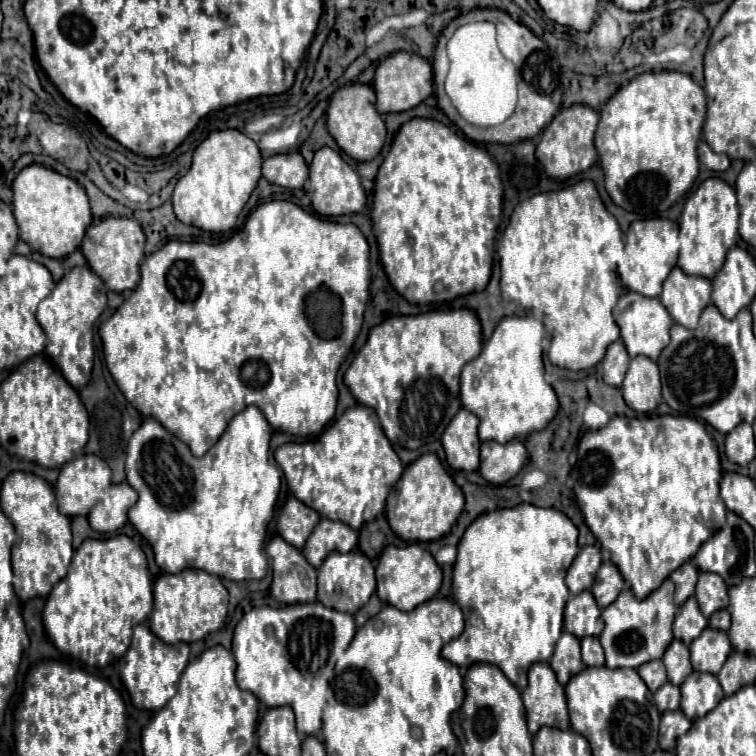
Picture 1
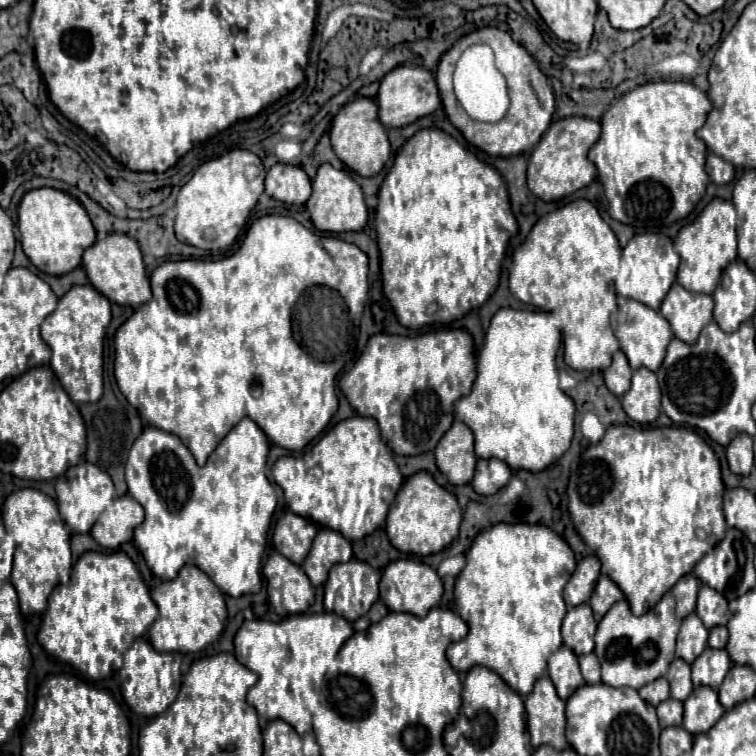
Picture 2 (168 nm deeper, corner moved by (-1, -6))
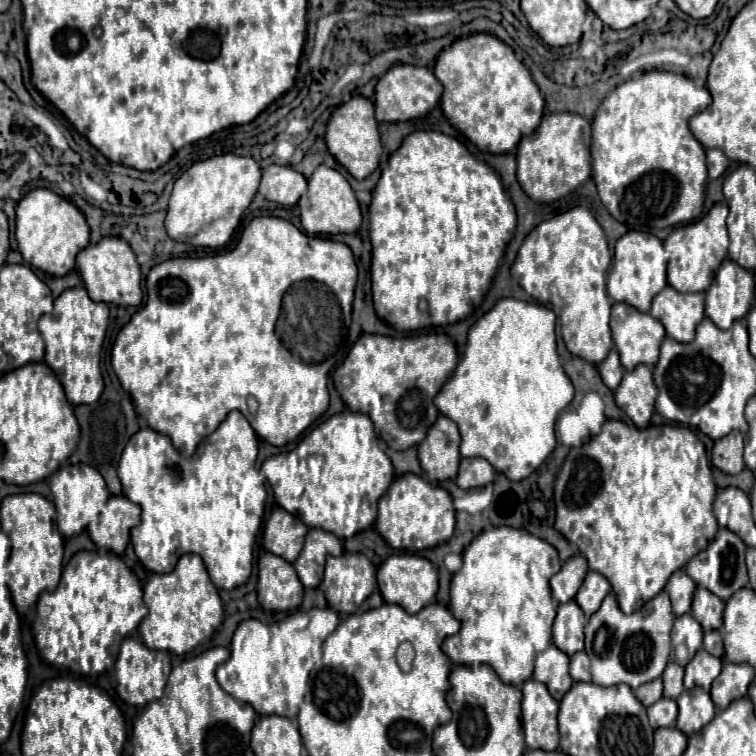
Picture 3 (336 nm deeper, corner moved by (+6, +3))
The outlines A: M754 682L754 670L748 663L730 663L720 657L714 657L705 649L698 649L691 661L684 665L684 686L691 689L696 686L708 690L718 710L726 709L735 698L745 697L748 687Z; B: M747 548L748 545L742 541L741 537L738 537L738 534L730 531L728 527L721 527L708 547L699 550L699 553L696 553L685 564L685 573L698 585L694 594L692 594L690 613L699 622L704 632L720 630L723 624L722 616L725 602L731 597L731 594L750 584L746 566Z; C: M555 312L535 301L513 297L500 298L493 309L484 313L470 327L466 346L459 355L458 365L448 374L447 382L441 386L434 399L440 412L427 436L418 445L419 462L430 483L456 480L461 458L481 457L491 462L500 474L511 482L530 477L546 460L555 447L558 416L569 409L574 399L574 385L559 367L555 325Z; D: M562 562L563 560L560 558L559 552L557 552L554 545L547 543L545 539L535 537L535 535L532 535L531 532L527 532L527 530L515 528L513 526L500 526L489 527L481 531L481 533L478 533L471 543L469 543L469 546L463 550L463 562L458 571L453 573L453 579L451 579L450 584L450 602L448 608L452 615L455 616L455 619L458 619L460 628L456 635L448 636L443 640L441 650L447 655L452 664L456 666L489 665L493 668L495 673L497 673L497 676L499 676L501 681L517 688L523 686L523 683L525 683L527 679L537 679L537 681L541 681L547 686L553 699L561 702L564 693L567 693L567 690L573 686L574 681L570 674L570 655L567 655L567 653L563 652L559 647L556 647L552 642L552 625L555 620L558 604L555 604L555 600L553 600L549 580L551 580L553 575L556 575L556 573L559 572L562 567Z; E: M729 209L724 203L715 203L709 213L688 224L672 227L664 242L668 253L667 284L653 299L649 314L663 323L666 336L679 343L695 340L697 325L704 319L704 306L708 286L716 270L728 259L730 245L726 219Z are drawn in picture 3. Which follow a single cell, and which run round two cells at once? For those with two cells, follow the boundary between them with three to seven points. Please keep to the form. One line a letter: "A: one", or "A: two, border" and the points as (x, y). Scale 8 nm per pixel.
A: two, border (724, 660), (718, 675), (710, 684), (709, 690)
B: two, border (698, 586), (702, 585), (708, 588), (724, 602)
C: two, border (440, 414), (448, 416), (458, 427), (460, 433), (458, 451), (462, 457)
D: two, border (552, 642), (534, 658), (532, 677)
E: two, border (668, 285), (670, 284), (681, 292), (704, 292)

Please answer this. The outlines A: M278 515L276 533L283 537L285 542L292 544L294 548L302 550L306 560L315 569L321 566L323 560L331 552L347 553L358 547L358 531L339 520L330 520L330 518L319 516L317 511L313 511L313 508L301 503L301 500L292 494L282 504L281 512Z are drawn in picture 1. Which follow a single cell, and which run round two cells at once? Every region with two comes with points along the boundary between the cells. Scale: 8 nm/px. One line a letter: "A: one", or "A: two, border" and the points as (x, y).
A: two, border (322, 517), (310, 531), (302, 549)

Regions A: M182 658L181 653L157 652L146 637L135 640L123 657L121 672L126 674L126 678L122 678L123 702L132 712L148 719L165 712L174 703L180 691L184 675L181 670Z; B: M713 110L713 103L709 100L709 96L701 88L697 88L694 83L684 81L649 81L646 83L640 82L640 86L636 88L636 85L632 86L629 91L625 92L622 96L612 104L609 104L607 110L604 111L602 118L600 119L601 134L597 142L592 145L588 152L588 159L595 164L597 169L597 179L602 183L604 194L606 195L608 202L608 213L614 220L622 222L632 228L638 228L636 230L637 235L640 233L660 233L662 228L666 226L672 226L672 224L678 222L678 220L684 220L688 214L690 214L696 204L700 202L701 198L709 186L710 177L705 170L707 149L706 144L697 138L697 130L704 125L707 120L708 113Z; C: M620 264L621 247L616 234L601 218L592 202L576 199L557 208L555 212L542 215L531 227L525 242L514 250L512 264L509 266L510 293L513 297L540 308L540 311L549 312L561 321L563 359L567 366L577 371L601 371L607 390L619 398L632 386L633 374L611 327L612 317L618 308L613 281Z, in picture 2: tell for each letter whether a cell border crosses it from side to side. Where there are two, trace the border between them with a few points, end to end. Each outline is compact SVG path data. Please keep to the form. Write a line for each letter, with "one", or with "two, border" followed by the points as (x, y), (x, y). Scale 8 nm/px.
A: one
B: one
C: two, border (619, 348), (612, 355), (610, 364), (602, 372)

